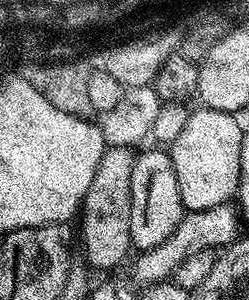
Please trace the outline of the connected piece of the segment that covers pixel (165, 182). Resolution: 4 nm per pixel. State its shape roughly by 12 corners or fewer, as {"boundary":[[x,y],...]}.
{"boundary":[[139,152],[131,243],[161,246],[185,214],[170,155]]}

